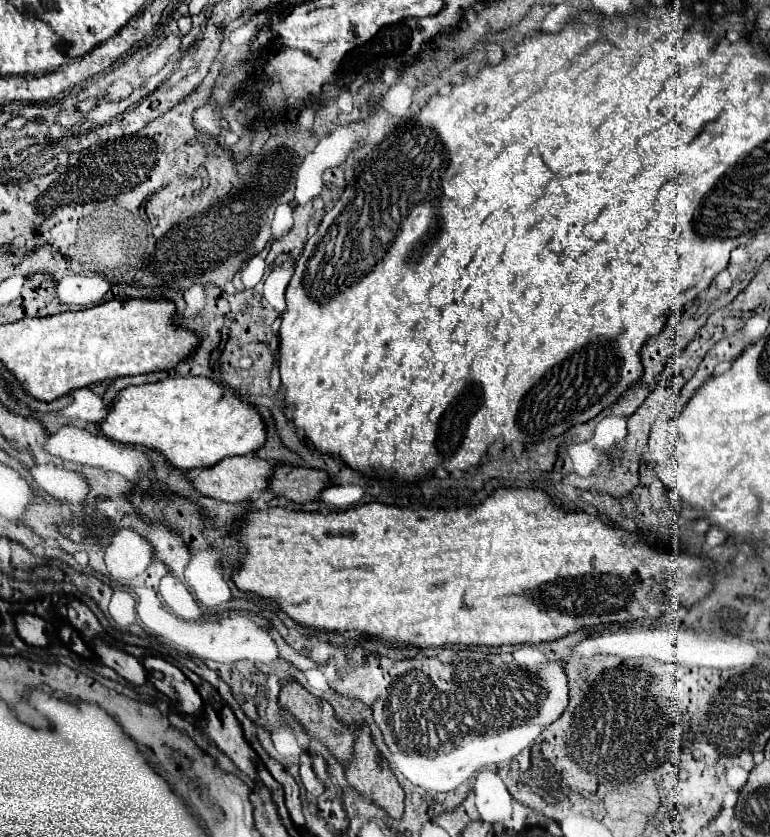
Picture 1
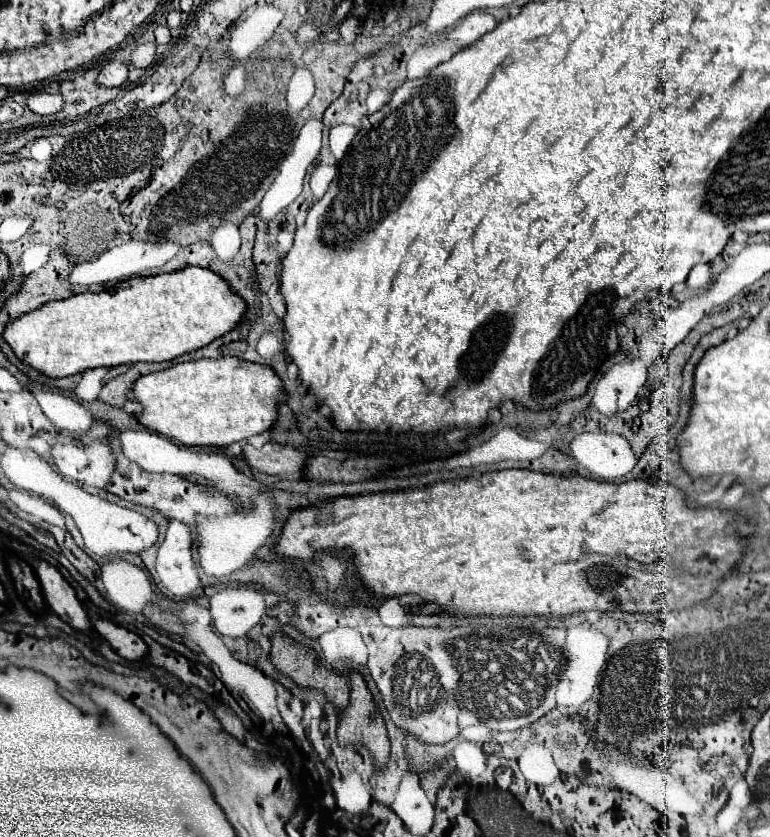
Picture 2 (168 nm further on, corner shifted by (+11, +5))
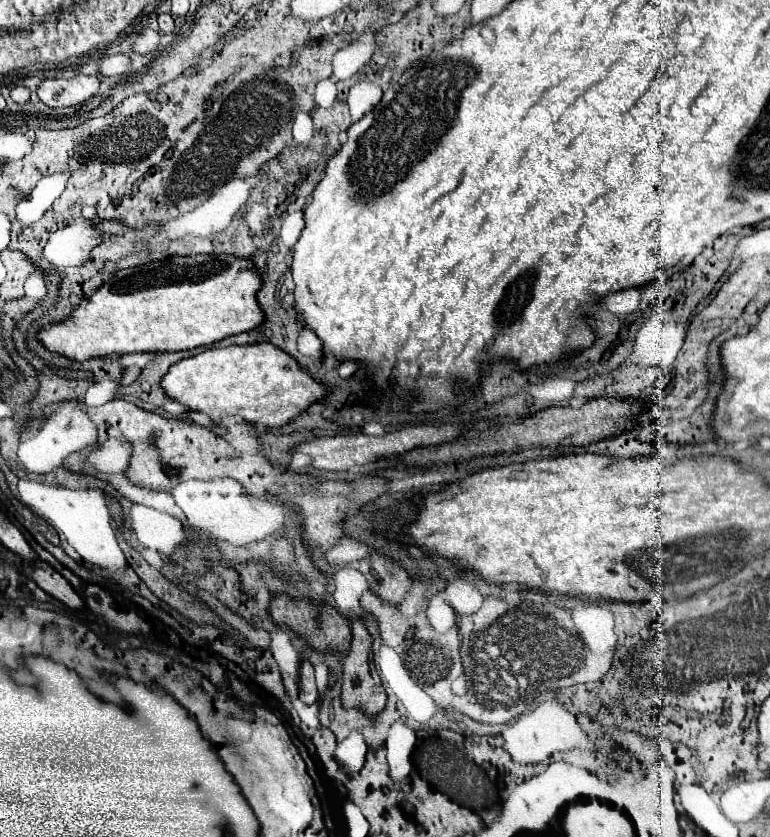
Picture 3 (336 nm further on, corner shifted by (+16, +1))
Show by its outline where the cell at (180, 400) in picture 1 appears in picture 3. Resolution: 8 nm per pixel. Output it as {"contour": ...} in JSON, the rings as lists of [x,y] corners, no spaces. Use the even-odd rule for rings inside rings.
{"contour":[[[270,343],[208,349],[182,359],[162,377],[160,389],[168,399],[184,405],[188,411],[208,415],[212,425],[222,425],[224,417],[236,415],[246,423],[264,427],[286,425],[326,395],[326,389],[300,369],[288,353]]]}

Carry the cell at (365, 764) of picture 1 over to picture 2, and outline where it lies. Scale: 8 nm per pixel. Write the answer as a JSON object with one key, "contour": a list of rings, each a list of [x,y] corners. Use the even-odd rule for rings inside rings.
{"contour":[[[353,671],[349,679],[351,679],[351,697],[349,697],[349,705],[339,715],[339,727],[337,727],[339,743],[341,745],[355,745],[355,743],[367,745],[371,749],[371,753],[373,753],[375,765],[381,767],[381,765],[387,763],[387,757],[389,757],[389,737],[387,737],[387,727],[385,727],[383,715],[375,707],[373,693],[367,687],[367,681],[361,675],[361,671]]]}

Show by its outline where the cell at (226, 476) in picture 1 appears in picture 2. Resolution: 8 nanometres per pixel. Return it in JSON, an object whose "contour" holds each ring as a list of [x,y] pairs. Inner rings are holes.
{"contour":[[[267,443],[259,449],[245,445],[241,451],[241,457],[253,467],[267,475],[279,475],[285,479],[291,479],[295,475],[303,475],[303,469],[307,465],[309,453],[303,453],[289,445],[279,443]]]}

